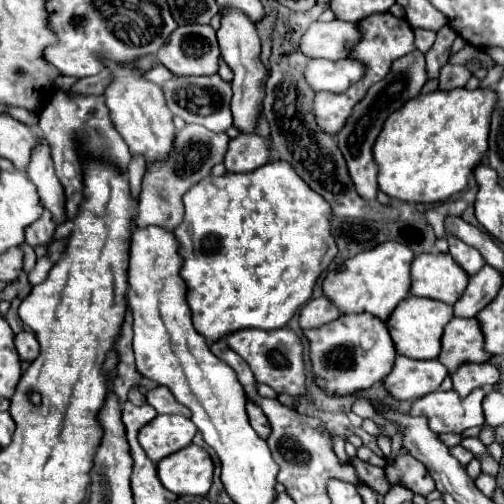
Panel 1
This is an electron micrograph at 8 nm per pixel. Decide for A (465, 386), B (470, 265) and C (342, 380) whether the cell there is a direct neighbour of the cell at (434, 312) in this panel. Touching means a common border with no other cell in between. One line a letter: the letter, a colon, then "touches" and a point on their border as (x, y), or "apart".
A: apart
B: apart
C: touches (391, 337)

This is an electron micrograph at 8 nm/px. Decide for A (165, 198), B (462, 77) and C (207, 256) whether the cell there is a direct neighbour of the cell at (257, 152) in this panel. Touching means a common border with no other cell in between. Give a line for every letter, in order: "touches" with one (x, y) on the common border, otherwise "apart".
A: touches (226, 150)
B: apart
C: touches (247, 172)

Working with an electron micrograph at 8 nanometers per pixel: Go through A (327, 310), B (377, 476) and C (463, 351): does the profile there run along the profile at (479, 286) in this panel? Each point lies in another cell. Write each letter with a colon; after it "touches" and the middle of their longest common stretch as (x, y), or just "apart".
A: apart
B: apart
C: touches (464, 317)

